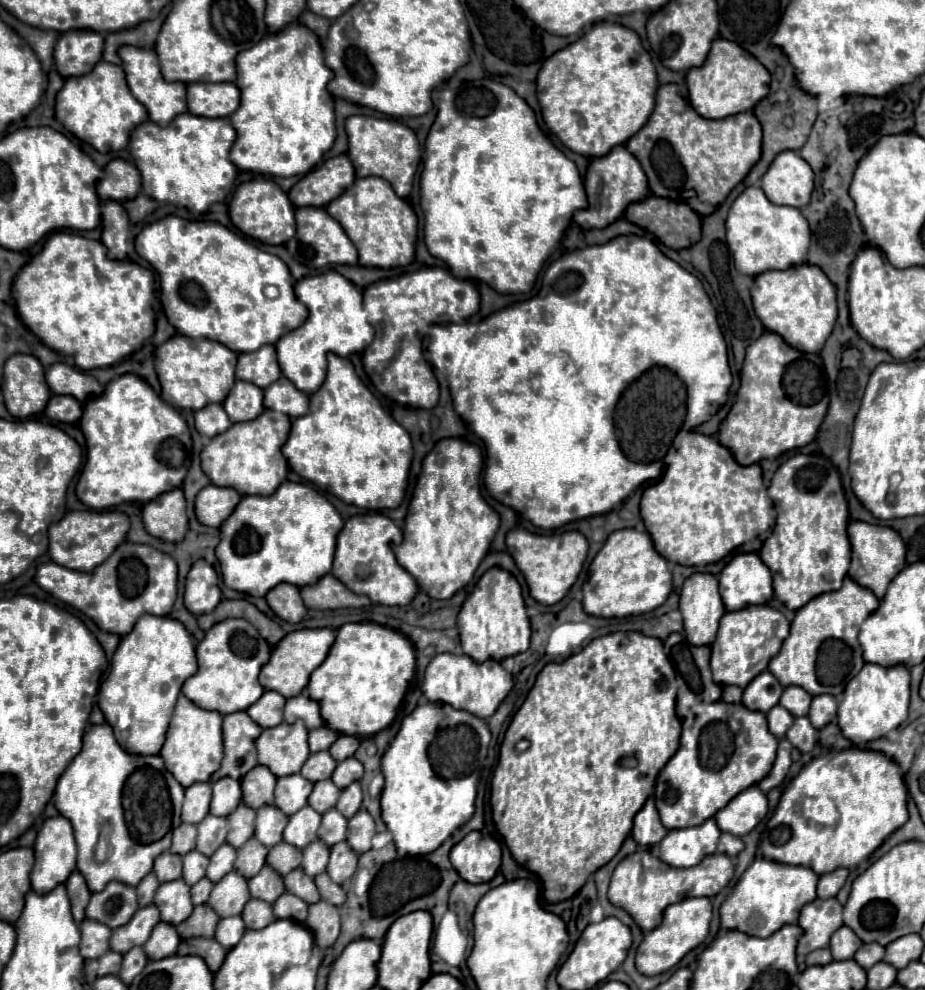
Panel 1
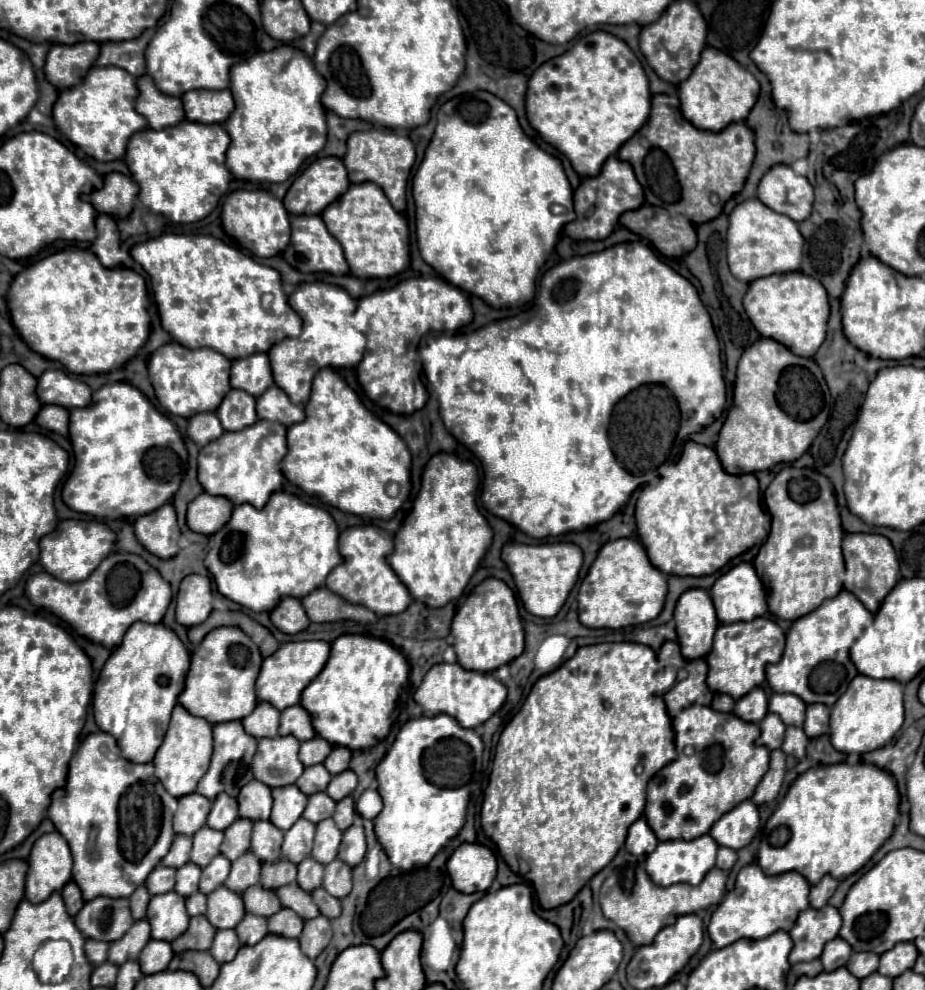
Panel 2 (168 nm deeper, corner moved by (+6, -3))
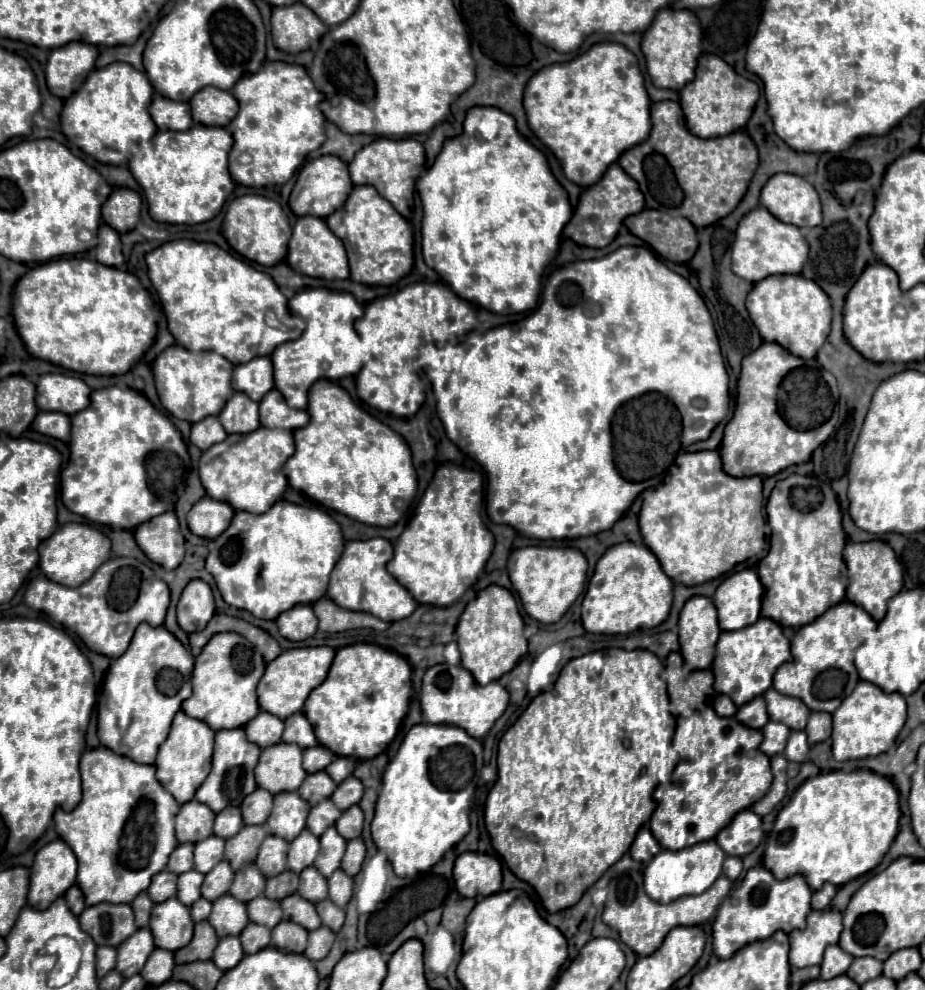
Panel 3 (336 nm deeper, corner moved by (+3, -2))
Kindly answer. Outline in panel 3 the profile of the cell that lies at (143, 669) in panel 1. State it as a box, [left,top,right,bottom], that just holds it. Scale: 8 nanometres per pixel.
[98,624,194,764]

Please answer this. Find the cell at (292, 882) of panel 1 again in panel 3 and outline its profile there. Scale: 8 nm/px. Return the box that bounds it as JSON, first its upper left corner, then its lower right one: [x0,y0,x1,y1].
[280,894,322,930]

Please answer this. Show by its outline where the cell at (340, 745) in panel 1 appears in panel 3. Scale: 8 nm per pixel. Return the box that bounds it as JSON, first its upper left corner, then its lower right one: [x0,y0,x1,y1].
[326,756,356,784]

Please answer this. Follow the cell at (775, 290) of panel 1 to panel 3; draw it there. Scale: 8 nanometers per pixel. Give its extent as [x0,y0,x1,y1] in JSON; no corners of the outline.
[746,274,832,360]

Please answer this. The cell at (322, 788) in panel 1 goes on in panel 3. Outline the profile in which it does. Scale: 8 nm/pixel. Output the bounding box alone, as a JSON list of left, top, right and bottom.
[306,800,342,836]

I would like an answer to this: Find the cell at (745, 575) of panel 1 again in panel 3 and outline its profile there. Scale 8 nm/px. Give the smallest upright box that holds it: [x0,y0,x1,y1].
[714,568,764,632]

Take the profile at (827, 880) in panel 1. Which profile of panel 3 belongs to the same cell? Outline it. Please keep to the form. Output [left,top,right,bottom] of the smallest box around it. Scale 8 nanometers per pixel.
[812,884,838,910]

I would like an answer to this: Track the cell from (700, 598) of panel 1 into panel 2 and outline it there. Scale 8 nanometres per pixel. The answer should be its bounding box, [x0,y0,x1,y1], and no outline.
[675,589,719,659]

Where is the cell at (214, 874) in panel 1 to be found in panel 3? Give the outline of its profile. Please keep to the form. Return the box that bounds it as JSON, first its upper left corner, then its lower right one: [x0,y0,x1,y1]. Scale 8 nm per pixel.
[202,860,234,902]

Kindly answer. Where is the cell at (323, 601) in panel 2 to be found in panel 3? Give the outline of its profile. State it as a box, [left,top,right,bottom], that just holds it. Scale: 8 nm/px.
[312,598,390,632]

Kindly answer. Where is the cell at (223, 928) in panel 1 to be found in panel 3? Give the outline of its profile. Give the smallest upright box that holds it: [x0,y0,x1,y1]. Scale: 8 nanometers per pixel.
[212,936,244,970]

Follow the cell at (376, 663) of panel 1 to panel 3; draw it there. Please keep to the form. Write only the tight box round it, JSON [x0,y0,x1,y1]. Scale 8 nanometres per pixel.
[304,644,410,760]

